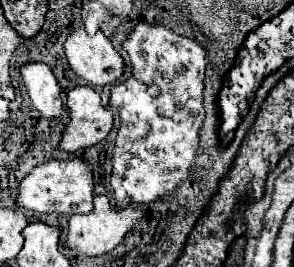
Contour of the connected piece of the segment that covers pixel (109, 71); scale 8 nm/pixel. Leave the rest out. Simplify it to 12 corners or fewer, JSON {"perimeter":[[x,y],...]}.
{"perimeter":[[101,30],[65,42],[71,70],[93,86],[113,84],[123,58]]}

